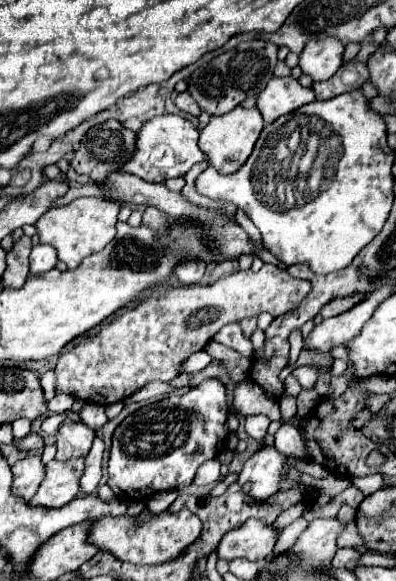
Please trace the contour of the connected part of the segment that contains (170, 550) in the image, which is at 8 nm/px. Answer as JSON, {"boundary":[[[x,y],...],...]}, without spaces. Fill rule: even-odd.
{"boundary":[[[188,509],[176,513],[164,511],[140,523],[136,515],[102,517],[94,523],[94,527],[90,527],[90,543],[94,543],[100,551],[108,551],[116,559],[126,563],[160,565],[178,559],[178,555],[184,555],[186,549],[200,537],[200,531],[202,531],[202,521]]]}

